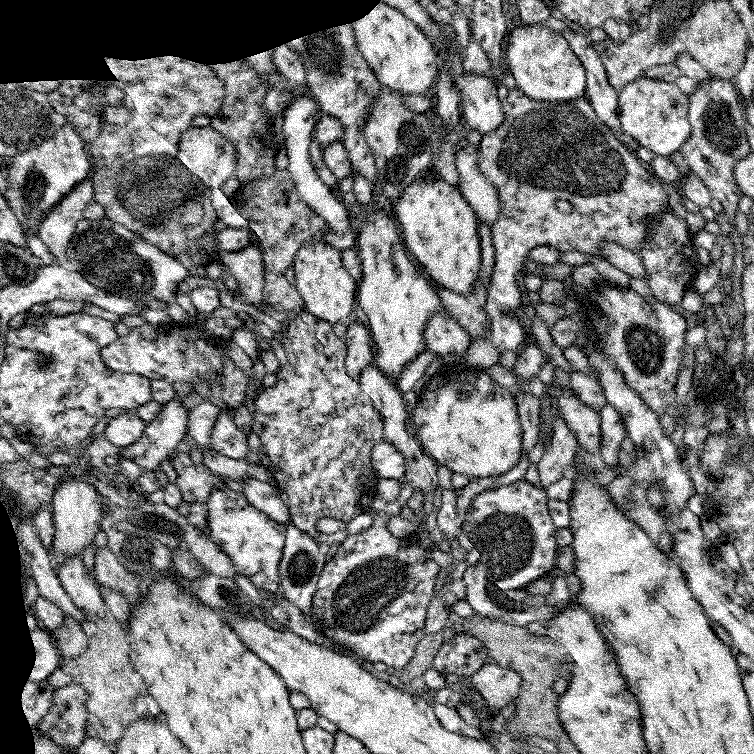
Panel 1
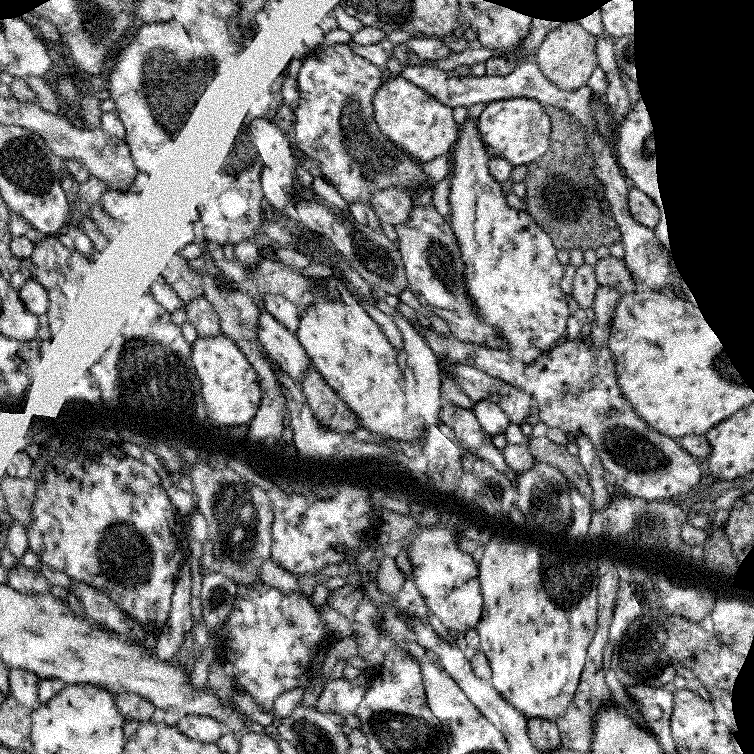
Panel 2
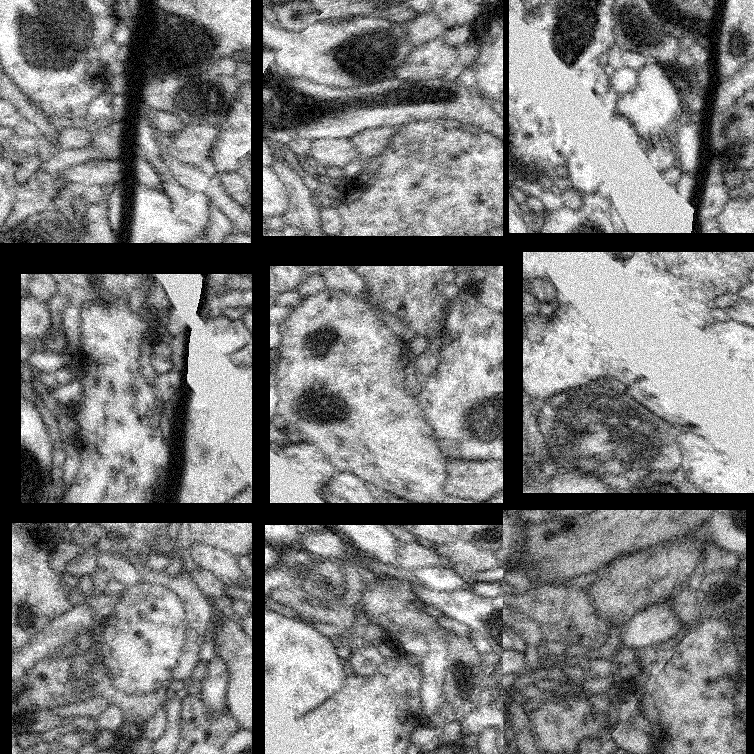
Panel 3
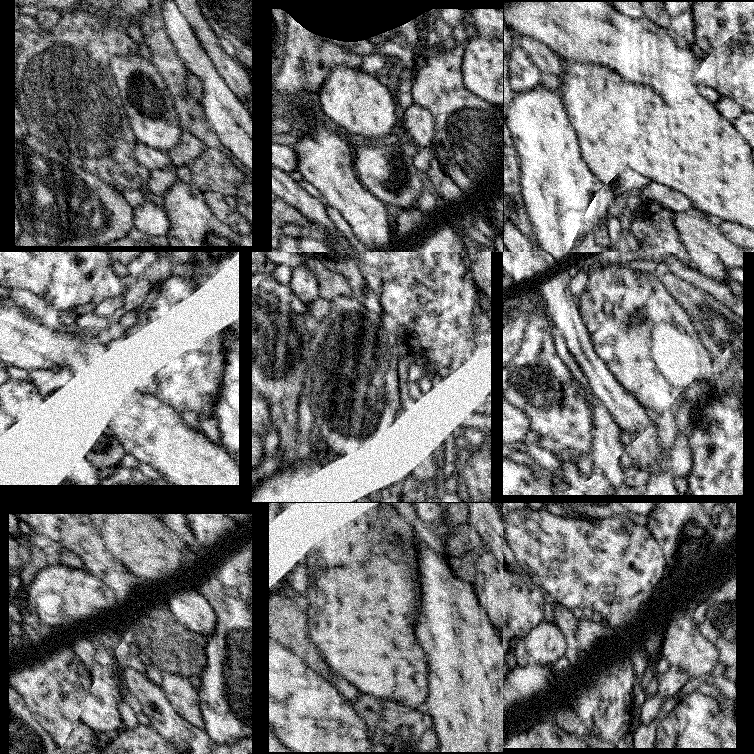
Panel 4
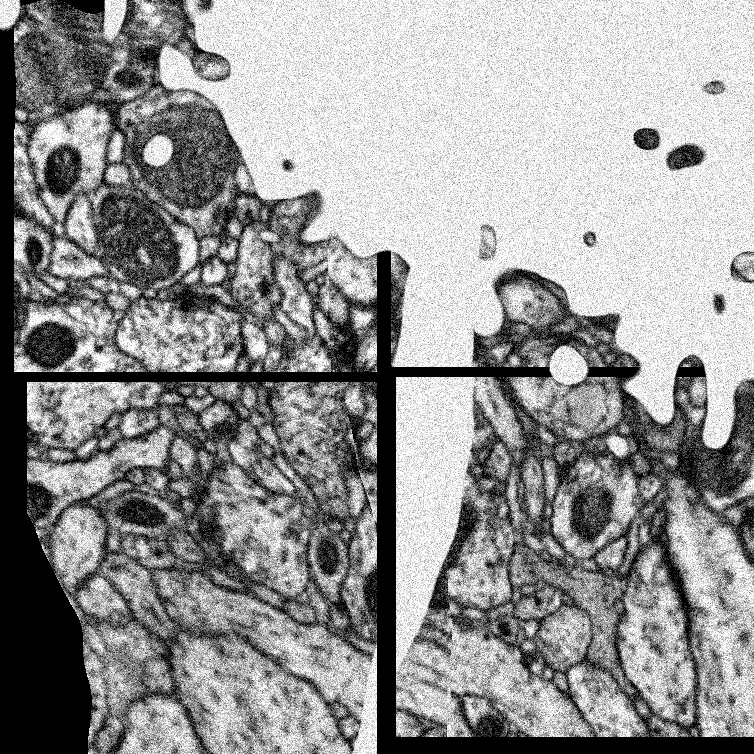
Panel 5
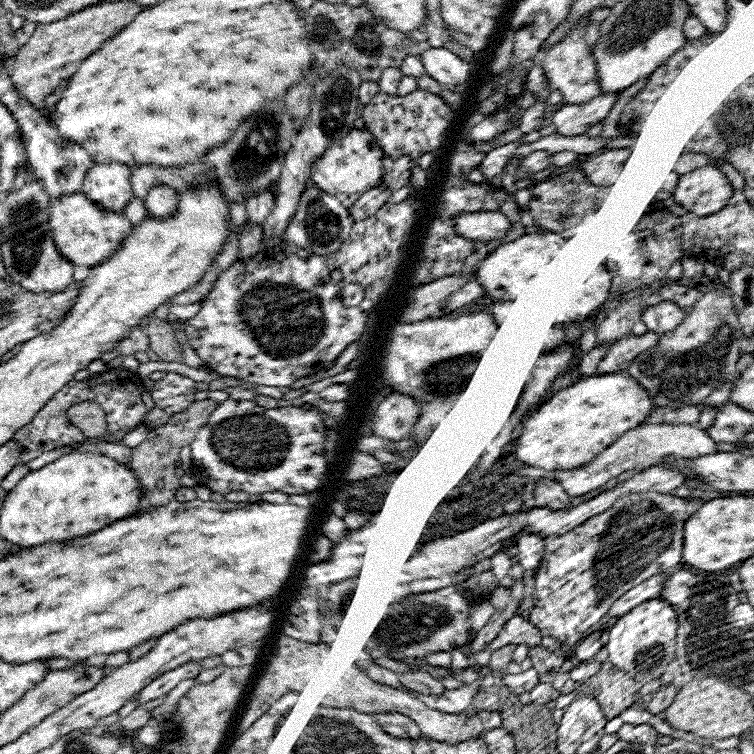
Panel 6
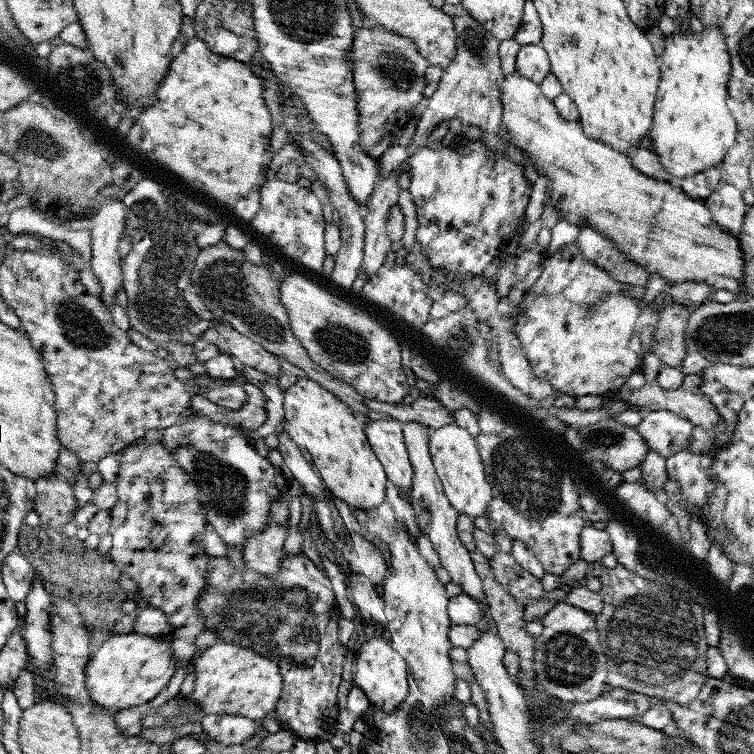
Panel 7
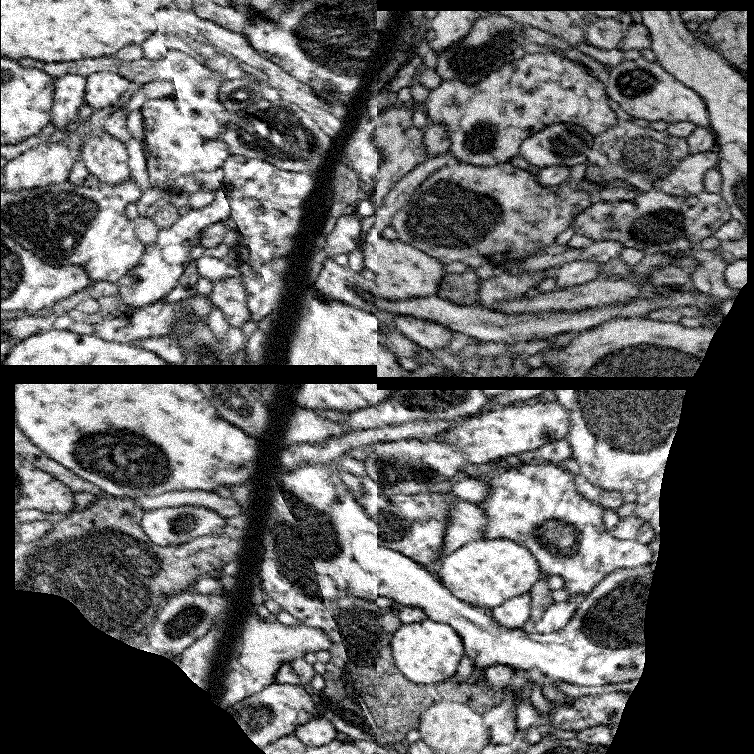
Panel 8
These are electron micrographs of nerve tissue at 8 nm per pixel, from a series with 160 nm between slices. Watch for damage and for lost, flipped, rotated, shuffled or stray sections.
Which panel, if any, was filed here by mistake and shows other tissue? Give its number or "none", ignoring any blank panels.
3

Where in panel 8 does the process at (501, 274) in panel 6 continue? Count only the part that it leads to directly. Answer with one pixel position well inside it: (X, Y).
(381, 267)

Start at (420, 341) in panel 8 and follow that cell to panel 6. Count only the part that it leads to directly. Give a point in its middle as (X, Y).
(396, 413)

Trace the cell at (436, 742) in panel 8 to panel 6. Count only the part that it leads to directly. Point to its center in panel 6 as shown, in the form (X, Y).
(710, 706)

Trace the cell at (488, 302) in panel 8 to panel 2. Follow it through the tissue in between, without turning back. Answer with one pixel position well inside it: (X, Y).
(177, 272)

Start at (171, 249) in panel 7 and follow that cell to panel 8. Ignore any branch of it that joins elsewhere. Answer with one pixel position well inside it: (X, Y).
(173, 525)

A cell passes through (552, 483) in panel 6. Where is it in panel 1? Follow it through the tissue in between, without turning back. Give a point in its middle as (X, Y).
(542, 153)

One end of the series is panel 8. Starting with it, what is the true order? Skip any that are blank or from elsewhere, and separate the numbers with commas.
8, 2, 7, 4, 5, 1, 6

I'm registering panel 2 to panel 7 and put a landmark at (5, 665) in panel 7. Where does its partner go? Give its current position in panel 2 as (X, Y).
(623, 108)

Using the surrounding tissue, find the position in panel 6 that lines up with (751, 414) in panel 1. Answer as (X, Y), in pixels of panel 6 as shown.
(366, 707)

